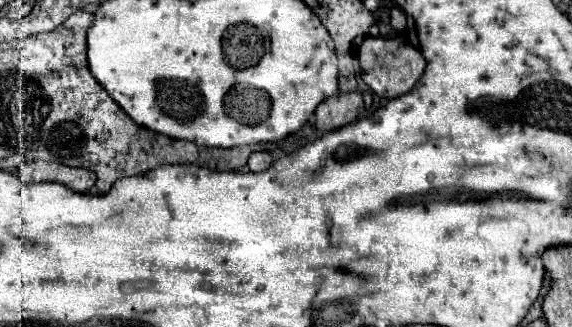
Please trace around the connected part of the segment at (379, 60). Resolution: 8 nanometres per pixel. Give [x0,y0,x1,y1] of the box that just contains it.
[358,37,424,99]

